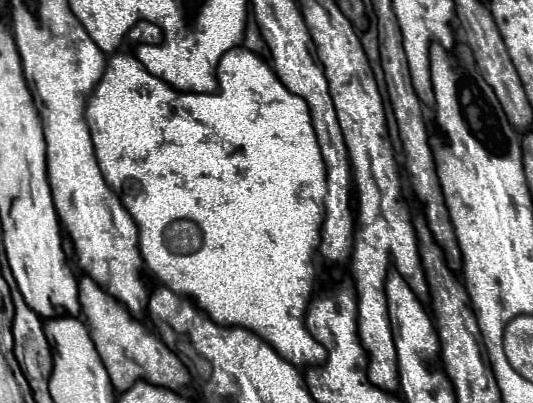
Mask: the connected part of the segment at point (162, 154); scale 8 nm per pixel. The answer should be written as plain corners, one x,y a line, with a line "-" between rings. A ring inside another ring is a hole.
141,19
137,21
129,33
127,33
127,47
129,51
115,51
115,55
109,57
107,69
101,77
101,81
95,85
93,93
87,99
87,109
85,109
85,119
87,125
91,129
91,139
95,145
95,155
99,161
99,169
107,181
107,185
121,197
123,207
131,213
133,221
137,223
139,229
139,253
143,257
143,263
147,265
149,273
161,281
165,287
169,287
173,293
177,295
187,295
191,299
195,299
197,307
201,307
203,311
209,313
209,317
219,323
219,325
239,325
245,327
249,331
253,331
255,335
259,335
261,339
265,339
283,359
287,359
289,363
297,365
297,367
307,367
307,365
321,365
325,363
325,347
321,347
321,343
317,343
309,331
305,331
305,313
307,313
307,303
313,295
315,283
317,283
317,271
313,265
313,253
321,243
321,235
319,229
325,221
325,205
323,199
327,195
327,171
325,171
325,163
317,145
317,137
311,125
311,115
309,115
309,107
305,103
305,99
301,99
299,95
293,95
273,73
273,69
261,59
257,57
253,51
249,51
247,47
233,47
227,53
223,53
219,67
217,67
217,77
219,77
219,89
213,93
183,93
173,89
167,81
147,73
145,65
133,57
133,47
137,45
159,45
163,41
163,31
-
175,219
189,219
193,223
197,223
203,231
203,245
199,251
189,253
189,255
175,255
169,253
167,247
163,245
163,229
167,223
175,221

